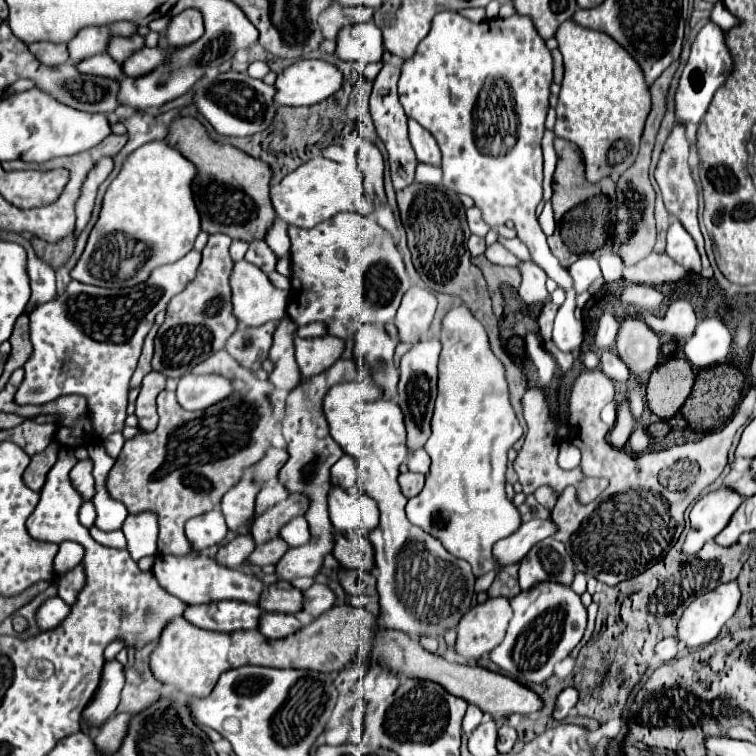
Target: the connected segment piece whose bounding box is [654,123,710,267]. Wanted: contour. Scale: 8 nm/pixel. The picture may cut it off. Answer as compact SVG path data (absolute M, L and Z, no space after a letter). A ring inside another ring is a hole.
M676 123L674 129L672 129L672 133L670 133L670 137L664 143L664 149L662 149L660 161L656 165L654 177L656 177L658 187L662 191L666 209L672 215L676 215L680 219L680 223L684 225L684 229L694 237L694 241L698 245L698 251L702 255L702 265L710 267L710 261L708 261L706 251L704 251L704 239L702 239L702 233L700 233L700 227L698 227L698 189L696 189L696 181L692 177L692 169L688 165L688 155L690 155L690 143L686 139L686 127L680 125L680 123Z

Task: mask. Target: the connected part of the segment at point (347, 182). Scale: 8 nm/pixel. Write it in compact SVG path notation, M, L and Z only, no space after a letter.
M320 155L306 161L280 181L280 187L272 193L272 205L278 217L286 223L310 229L320 221L334 217L338 211L356 211L364 193L362 179L362 171L354 163L336 163Z

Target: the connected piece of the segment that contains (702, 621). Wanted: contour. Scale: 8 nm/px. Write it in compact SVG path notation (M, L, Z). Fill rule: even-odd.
M738 581L718 585L714 591L698 595L682 613L676 637L688 647L702 647L716 639L724 623L736 613L740 603Z

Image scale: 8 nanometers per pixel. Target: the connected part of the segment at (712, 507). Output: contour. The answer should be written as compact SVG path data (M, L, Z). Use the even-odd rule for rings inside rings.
M726 485L706 493L690 511L690 533L682 547L684 553L692 555L700 551L706 541L714 539L728 525L742 501L744 497Z

